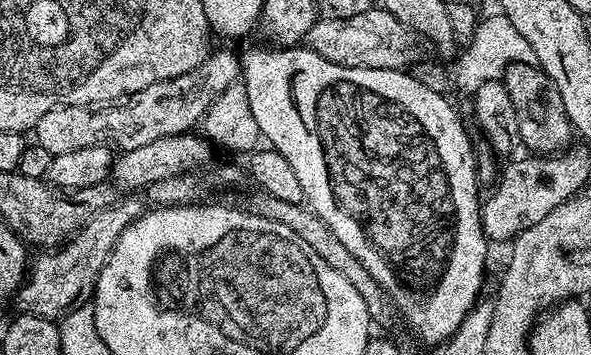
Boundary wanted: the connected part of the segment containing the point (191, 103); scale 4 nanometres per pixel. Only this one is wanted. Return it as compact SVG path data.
M211 51L196 70L164 82L156 82L125 102L102 106L95 110L90 106L68 106L48 110L44 118L32 130L37 147L48 150L50 157L68 154L71 150L84 150L84 146L115 140L119 149L145 146L156 138L189 133L193 124L203 119L210 111L212 102L224 90L235 87L240 80L240 60L230 52Z

